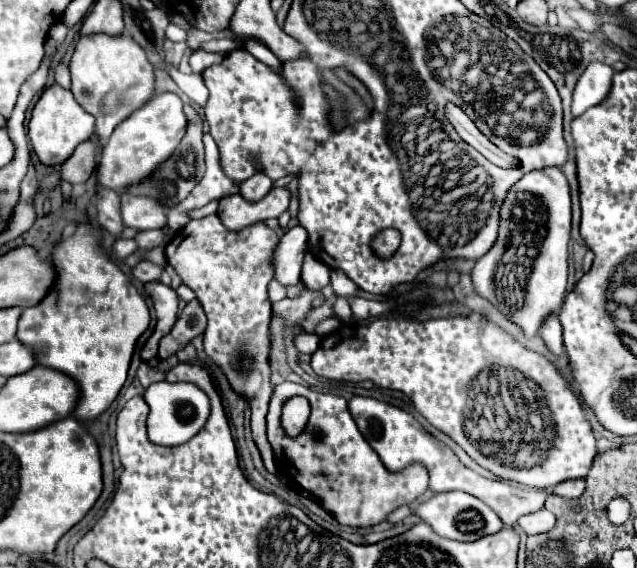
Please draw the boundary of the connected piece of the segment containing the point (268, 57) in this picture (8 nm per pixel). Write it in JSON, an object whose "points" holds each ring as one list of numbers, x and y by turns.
{"points":[[246,41,246,49,258,59,258,61,262,61,264,65,270,65,270,69,272,71,282,71,282,65,280,65,280,61,274,57,274,53,268,49,268,47,264,47,264,45,260,45,258,41]]}

